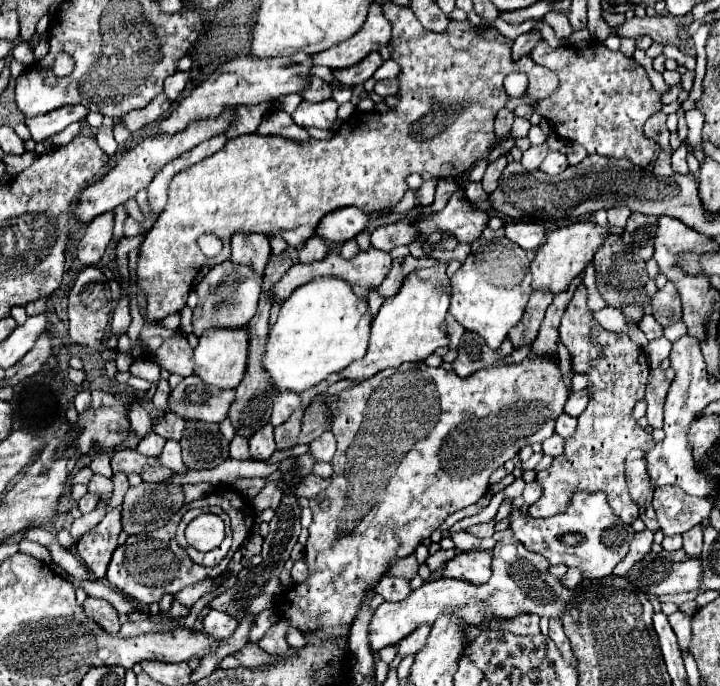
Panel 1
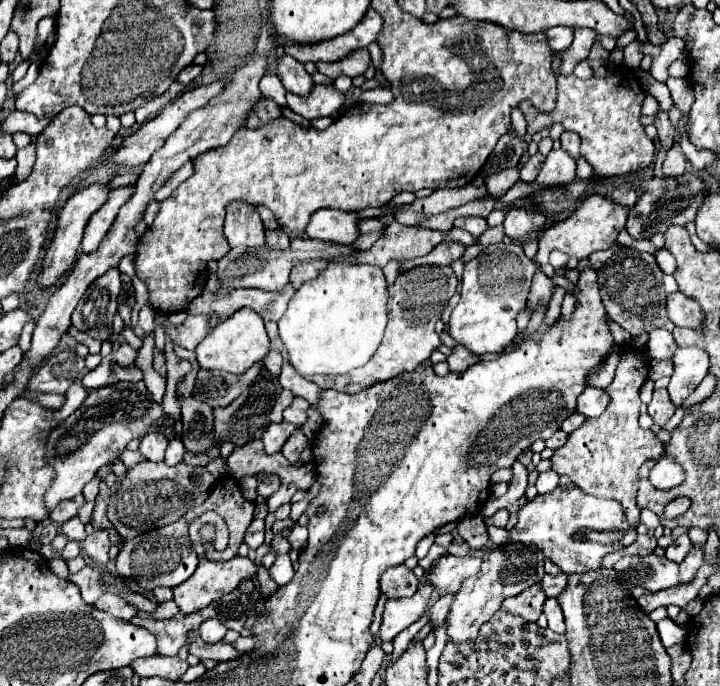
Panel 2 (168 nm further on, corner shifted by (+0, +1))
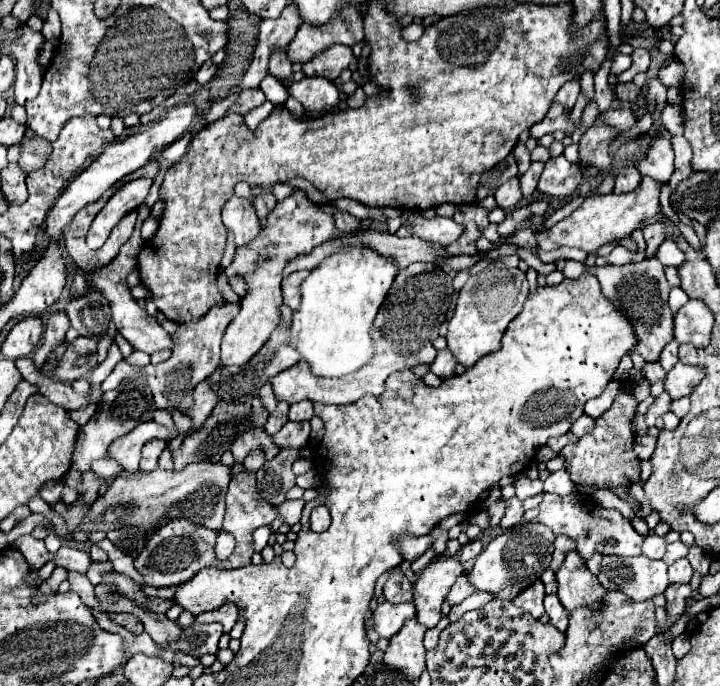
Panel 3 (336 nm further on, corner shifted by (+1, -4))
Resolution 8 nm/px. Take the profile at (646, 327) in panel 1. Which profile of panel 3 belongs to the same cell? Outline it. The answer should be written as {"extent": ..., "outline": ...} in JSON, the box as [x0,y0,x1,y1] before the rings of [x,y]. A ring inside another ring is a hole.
{"extent":[659,339,679,371],"outline":[[[673,339],[673,341],[669,341],[669,345],[665,345],[665,349],[661,351],[661,357],[659,357],[659,363],[661,363],[661,367],[665,369],[665,371],[669,371],[679,359],[677,359],[677,347],[679,347],[679,343]]]}

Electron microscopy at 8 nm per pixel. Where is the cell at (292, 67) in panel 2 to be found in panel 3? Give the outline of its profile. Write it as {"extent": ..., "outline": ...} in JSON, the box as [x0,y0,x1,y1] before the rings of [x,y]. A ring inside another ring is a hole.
{"extent":[269,49,293,83],"outline":[[[277,49],[277,51],[273,51],[273,57],[271,57],[271,61],[269,61],[269,73],[271,73],[275,79],[287,83],[287,79],[293,75],[291,65],[293,65],[293,63],[289,61],[287,53]]]}

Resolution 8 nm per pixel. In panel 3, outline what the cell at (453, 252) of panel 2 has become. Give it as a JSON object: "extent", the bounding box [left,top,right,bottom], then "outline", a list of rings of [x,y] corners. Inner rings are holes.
{"extent":[447,223,481,255],"outline":[[[467,223],[467,225],[465,225],[465,231],[461,233],[461,237],[447,247],[447,253],[449,253],[449,255],[475,255],[475,253],[477,253],[477,249],[475,249],[475,239],[477,239],[479,235],[481,235],[481,233],[479,233],[477,225],[475,225],[475,223]]]}

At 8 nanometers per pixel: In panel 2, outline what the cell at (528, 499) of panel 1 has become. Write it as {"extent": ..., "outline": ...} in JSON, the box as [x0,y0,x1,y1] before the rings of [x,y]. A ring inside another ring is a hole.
{"extent":[536,470,560,494],"outline":[[[554,470],[542,472],[542,474],[540,474],[540,478],[536,480],[536,488],[538,488],[538,494],[546,494],[546,492],[552,492],[552,490],[558,486],[558,480],[560,480],[560,476],[558,476]]]}

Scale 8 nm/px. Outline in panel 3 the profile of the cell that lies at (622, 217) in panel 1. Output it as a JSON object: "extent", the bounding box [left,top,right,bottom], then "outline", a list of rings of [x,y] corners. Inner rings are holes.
{"extent":[613,165,641,195],"outline":[[[629,165],[629,167],[623,167],[621,173],[617,175],[613,193],[615,193],[615,195],[629,193],[629,191],[635,191],[639,185],[641,185],[641,173],[639,173],[635,167]]]}

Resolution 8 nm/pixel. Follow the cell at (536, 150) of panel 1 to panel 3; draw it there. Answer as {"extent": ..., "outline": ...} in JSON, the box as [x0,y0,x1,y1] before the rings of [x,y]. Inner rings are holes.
{"extent":[519,161,543,197],"outline":[[[533,161],[531,167],[527,169],[527,173],[523,173],[523,175],[519,177],[523,197],[529,197],[529,195],[537,189],[537,183],[539,183],[539,175],[541,175],[541,171],[543,171],[543,163],[541,163],[541,161]]]}

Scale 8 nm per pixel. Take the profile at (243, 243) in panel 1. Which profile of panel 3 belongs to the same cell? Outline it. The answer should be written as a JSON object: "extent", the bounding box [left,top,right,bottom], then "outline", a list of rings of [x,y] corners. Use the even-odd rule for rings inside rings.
{"extent":[221,197,261,247],"outline":[[[239,197],[229,199],[221,211],[221,217],[223,217],[223,225],[233,233],[237,247],[251,243],[261,231],[255,209],[247,199],[239,199]]]}

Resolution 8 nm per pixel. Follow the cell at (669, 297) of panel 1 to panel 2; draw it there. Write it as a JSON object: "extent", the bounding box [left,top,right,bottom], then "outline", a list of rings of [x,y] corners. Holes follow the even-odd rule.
{"extent":[666,292,704,334],"outline":[[[674,292],[668,296],[668,302],[666,302],[666,308],[668,308],[668,318],[680,326],[680,328],[692,328],[696,332],[702,334],[704,330],[704,312],[700,308],[698,302],[694,302],[692,298],[684,296],[682,292]]]}

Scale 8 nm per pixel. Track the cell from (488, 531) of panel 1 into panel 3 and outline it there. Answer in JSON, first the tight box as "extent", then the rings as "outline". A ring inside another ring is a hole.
{"extent":[499,497,523,529],"outline":[[[517,497],[507,499],[505,505],[507,505],[507,507],[505,507],[505,515],[503,515],[503,519],[499,521],[499,527],[501,527],[501,529],[511,529],[511,527],[515,527],[515,525],[521,521],[523,509],[521,509],[521,501],[519,501]]]}

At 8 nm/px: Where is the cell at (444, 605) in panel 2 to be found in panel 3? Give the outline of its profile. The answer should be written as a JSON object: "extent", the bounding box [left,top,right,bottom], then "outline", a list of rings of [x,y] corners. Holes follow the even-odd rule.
{"extent":[445,575,475,605],"outline":[[[461,575],[459,579],[457,579],[457,583],[449,589],[449,593],[447,593],[447,597],[445,597],[445,601],[449,603],[449,605],[459,605],[467,595],[471,595],[475,589],[469,585],[469,581],[467,581],[467,575]]]}

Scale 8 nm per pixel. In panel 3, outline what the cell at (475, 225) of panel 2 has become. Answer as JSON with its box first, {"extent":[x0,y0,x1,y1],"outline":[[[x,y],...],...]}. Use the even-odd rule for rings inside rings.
{"extent":[453,205,489,231],"outline":[[[467,205],[467,207],[463,207],[459,213],[455,213],[455,217],[453,217],[457,223],[469,223],[469,221],[475,221],[477,223],[477,227],[479,227],[479,231],[485,231],[487,229],[487,225],[489,225],[489,221],[487,221],[487,211],[483,209],[483,207],[479,207],[479,205]]]}

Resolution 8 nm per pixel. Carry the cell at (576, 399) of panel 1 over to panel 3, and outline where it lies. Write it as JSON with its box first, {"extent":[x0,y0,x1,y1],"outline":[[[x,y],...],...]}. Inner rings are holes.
{"extent":[585,379,621,419],"outline":[[[613,379],[613,381],[605,387],[605,391],[603,391],[599,397],[589,399],[589,401],[585,403],[585,415],[593,417],[593,419],[601,417],[601,415],[611,407],[613,399],[615,399],[615,397],[617,397],[617,393],[619,393],[619,387],[621,387],[621,383]]]}

